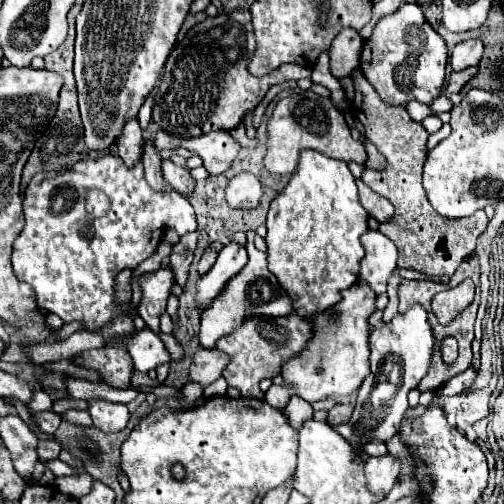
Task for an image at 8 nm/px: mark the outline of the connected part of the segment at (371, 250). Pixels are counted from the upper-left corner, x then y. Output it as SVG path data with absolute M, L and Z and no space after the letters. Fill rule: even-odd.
M367 229L361 237L365 247L365 257L361 261L361 277L369 283L375 293L387 289L387 281L395 271L397 247L383 233Z

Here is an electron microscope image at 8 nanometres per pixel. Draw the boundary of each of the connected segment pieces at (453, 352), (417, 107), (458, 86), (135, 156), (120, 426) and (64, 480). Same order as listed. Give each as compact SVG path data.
M443 337L443 341L441 341L439 347L441 347L443 361L453 363L453 359L457 359L457 341L453 337Z
M418 101L409 102L406 110L410 117L417 122L422 122L426 117L433 115L428 105Z
M469 67L469 69L463 69L463 71L453 71L451 73L451 77L449 77L449 83L447 83L447 93L451 95L451 93L459 93L461 89L463 89L463 85L471 79L471 77L475 77L477 75L477 67Z
M131 119L125 123L121 137L117 139L117 153L119 157L125 161L127 167L133 167L141 161L141 145L145 145L143 141L143 131L137 123L137 119Z
M91 399L91 409L93 425L103 431L103 433L117 433L127 427L129 421L129 409L119 403L109 403L101 399Z
M79 473L79 475L65 475L65 477L57 477L55 479L55 487L65 493L67 497L83 497L85 493L89 493L89 489L93 487L93 477L89 473Z

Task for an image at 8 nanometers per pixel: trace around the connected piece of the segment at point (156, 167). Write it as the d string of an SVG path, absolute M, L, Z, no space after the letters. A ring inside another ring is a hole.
M151 141L145 145L145 151L143 151L143 167L145 167L145 179L151 185L151 189L157 189L161 193L165 187L165 179L161 175L161 157L153 149Z

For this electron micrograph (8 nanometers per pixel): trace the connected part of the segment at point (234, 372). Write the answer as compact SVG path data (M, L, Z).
M297 313L285 317L249 317L237 331L225 335L217 341L217 349L231 355L229 365L223 369L223 377L229 387L239 389L241 397L259 397L259 381L273 379L281 373L281 365L289 361L289 357L297 357L297 353L305 351L313 335L313 327L309 321L301 319Z

